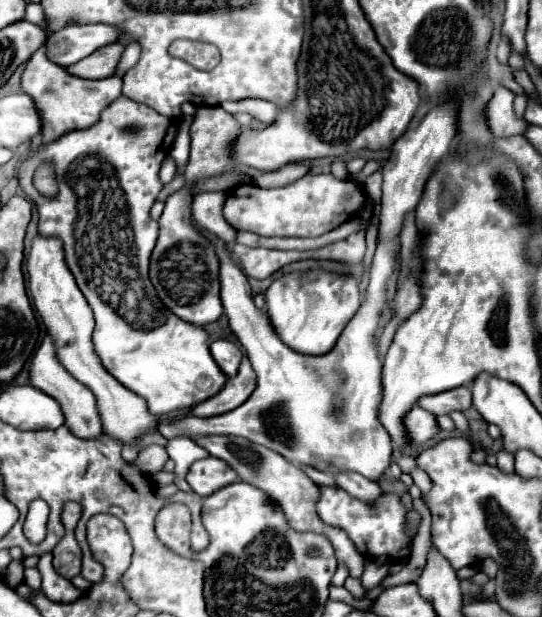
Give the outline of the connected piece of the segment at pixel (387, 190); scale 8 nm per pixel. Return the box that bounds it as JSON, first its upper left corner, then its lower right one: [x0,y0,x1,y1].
[159,101,457,481]

